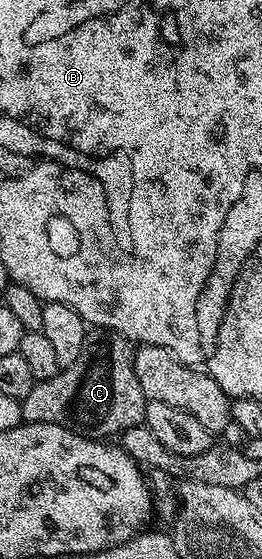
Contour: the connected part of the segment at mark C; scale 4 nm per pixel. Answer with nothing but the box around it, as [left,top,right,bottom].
[21,328,147,440]

